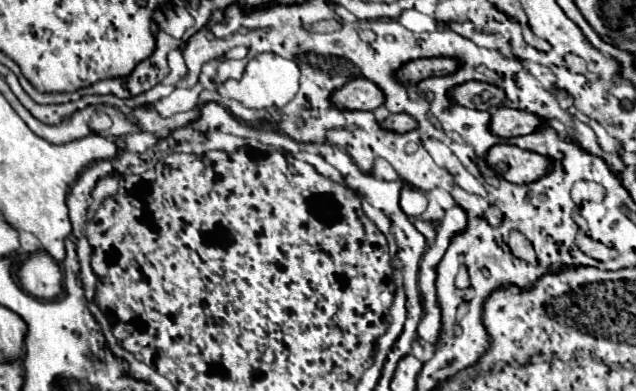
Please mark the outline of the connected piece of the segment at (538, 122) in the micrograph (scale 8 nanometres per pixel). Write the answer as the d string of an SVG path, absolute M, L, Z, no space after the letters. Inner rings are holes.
M496 107L492 111L490 129L494 135L510 139L510 137L518 137L518 135L530 135L536 129L540 129L542 125L544 125L544 119L534 113L518 111L518 109L510 109L510 107Z

